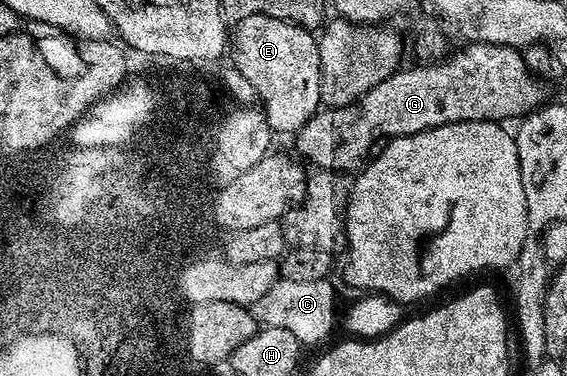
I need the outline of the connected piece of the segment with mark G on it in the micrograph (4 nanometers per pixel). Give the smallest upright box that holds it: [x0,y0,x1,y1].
[295,42,546,174]

